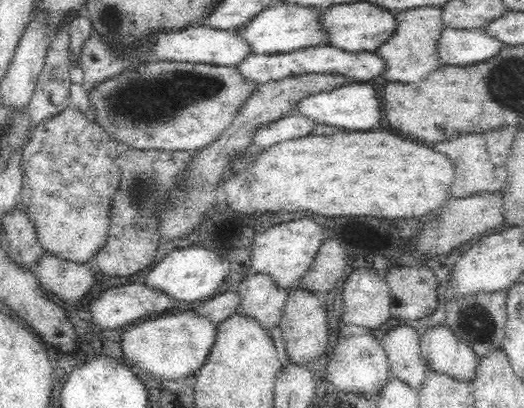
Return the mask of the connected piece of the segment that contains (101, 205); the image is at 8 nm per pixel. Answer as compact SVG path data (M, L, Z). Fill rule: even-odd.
M74 104L69 105L64 111L61 111L53 118L42 121L42 123L40 123L40 125L35 129L29 142L23 149L23 181L20 193L18 193L17 203L20 204L20 208L24 210L24 214L28 216L28 220L34 224L36 236L38 236L38 241L44 248L44 251L50 252L52 255L58 256L62 259L76 263L84 263L90 261L92 257L96 255L96 251L106 243L106 239L108 239L109 213L113 206L113 197L117 194L121 182L121 171L116 163L119 150L120 148L117 146L115 139L101 125L98 125L97 121L90 121L86 114L84 114L80 108L77 108Z

